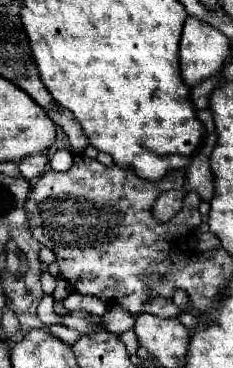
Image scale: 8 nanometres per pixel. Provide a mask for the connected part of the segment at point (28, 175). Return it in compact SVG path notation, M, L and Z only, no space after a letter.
M44 152L34 154L34 156L30 156L18 164L18 168L26 180L32 180L32 178L38 178L40 174L44 174L46 166L48 166L48 156Z

